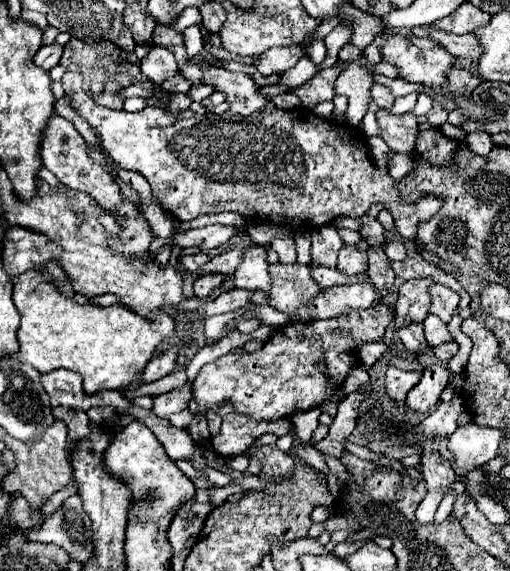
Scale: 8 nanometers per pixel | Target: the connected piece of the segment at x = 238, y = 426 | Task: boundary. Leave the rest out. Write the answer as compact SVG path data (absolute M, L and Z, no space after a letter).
M226 414L222 418L222 430L218 436L212 438L212 446L214 452L224 456L224 458L232 458L238 454L244 454L244 450L262 434L272 432L276 436L284 436L292 430L292 422L288 418L280 418L274 422L258 422L254 418L248 418L244 414Z

